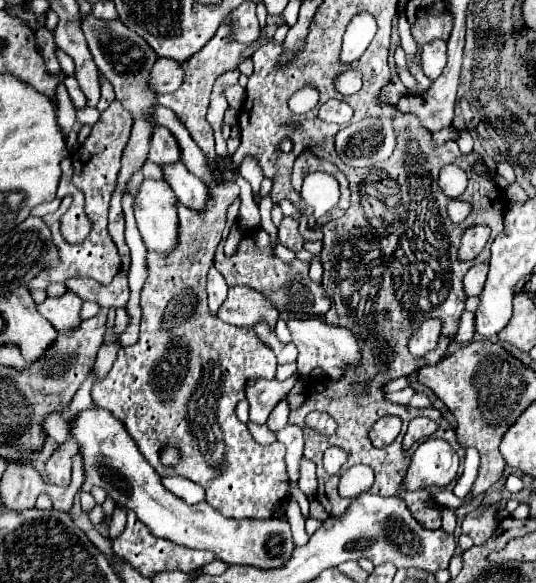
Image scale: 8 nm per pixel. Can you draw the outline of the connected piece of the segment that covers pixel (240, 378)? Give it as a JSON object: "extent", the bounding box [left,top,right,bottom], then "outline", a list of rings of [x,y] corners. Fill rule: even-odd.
{"extent":[91,182,289,518],"outline":[[[225,182],[211,192],[203,214],[183,210],[179,204],[179,246],[171,254],[147,252],[149,276],[141,290],[143,316],[139,340],[133,346],[119,350],[113,368],[93,386],[91,398],[95,406],[111,410],[127,424],[127,432],[159,476],[183,476],[201,484],[207,492],[207,502],[223,516],[269,518],[275,502],[283,500],[289,490],[289,476],[283,460],[285,448],[279,444],[271,444],[269,448],[259,446],[249,436],[245,424],[237,420],[235,406],[245,398],[245,386],[249,380],[271,378],[275,374],[275,354],[257,338],[253,328],[215,320],[209,312],[205,292],[207,270],[225,228],[227,208],[237,198],[239,186]],[[165,446],[177,446],[181,450],[181,462],[175,468],[161,466],[159,462],[159,452]]]}

